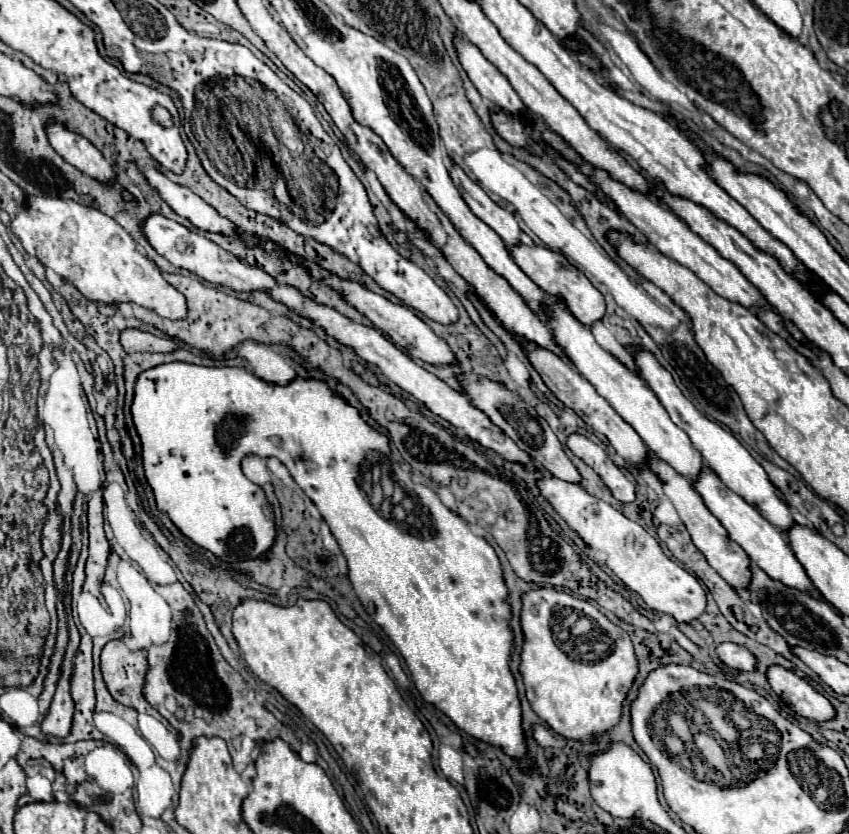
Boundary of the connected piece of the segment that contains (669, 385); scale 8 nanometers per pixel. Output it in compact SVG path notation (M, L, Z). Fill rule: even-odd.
M636 349L636 365L640 371L640 377L650 385L650 389L656 393L656 397L660 399L660 403L666 407L668 415L672 417L672 421L682 427L694 447L702 453L706 465L722 479L722 483L726 483L726 487L730 487L730 491L734 491L736 495L740 495L742 499L746 499L746 503L750 503L752 507L758 509L758 513L770 521L774 527L778 527L782 533L788 533L790 527L794 527L794 517L788 509L788 505L778 497L776 493L776 485L770 481L768 473L764 471L764 467L746 451L746 447L724 427L720 427L716 421L710 421L708 417L704 417L684 395L682 391L676 387L672 375L654 359L652 353Z

